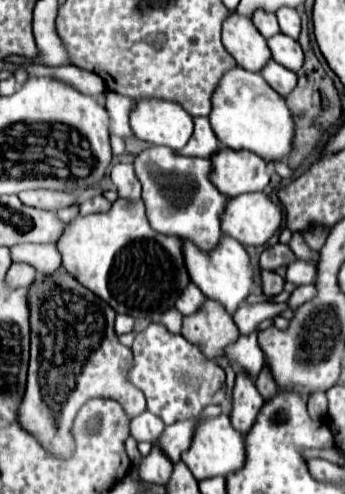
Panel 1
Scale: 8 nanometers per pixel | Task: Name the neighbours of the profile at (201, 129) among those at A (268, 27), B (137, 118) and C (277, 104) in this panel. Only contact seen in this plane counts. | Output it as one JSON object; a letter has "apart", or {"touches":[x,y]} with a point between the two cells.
{"A":"apart","B":{"touches":[190,136]},"C":{"touches":[213,131]}}

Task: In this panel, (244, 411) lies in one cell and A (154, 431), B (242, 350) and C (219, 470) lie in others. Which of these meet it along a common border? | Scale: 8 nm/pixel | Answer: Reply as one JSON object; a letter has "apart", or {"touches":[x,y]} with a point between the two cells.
{"A":"apart","B":{"touches":[246,371]},"C":{"touches":[233,424]}}

